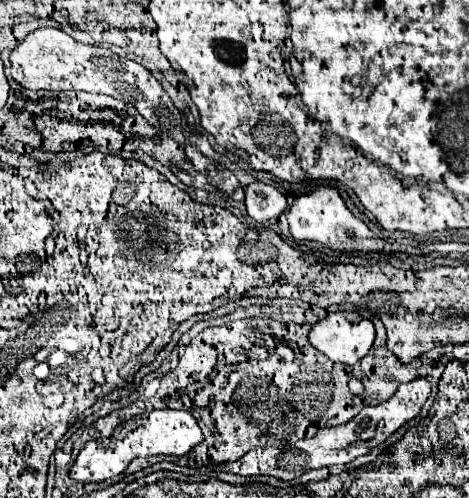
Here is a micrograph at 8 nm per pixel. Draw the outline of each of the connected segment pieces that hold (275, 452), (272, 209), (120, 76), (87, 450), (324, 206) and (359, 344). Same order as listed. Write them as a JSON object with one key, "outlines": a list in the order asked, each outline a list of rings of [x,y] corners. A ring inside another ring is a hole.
{"outlines":[[[[416,378],[412,382],[400,384],[400,388],[396,390],[396,394],[390,400],[386,400],[378,406],[364,408],[350,422],[346,422],[342,426],[320,430],[312,440],[304,438],[304,440],[296,442],[296,446],[290,446],[290,448],[254,448],[254,450],[246,452],[240,460],[212,466],[212,470],[214,472],[232,472],[238,476],[264,474],[264,476],[274,476],[278,480],[294,480],[294,478],[300,478],[302,474],[306,474],[308,470],[314,470],[314,468],[348,464],[354,458],[364,456],[370,450],[374,450],[376,446],[380,446],[404,422],[412,420],[420,412],[422,404],[426,402],[428,396],[430,396],[430,382],[426,378]]],[[[252,182],[246,188],[246,208],[250,218],[256,222],[266,222],[270,218],[278,218],[288,202],[282,192],[278,192],[274,186],[264,182]]],[[[51,27],[38,28],[10,52],[10,74],[28,90],[84,90],[108,94],[134,104],[142,116],[162,134],[170,134],[182,122],[178,108],[170,102],[166,90],[140,64],[118,58],[111,50],[77,42],[65,32]],[[92,54],[92,56],[90,56]]],[[[152,410],[148,414],[140,414],[114,430],[114,434],[106,440],[90,440],[78,454],[76,462],[70,468],[70,478],[78,482],[104,482],[118,474],[122,474],[128,464],[138,456],[184,456],[194,446],[204,442],[204,434],[194,420],[194,416],[186,410]]],[[[322,186],[310,194],[298,196],[288,212],[288,224],[294,240],[314,240],[340,252],[374,252],[378,248],[378,238],[374,236],[374,232],[346,208],[336,188]]],[[[334,312],[310,330],[310,344],[332,362],[356,364],[374,344],[374,324],[358,312]]]]}

